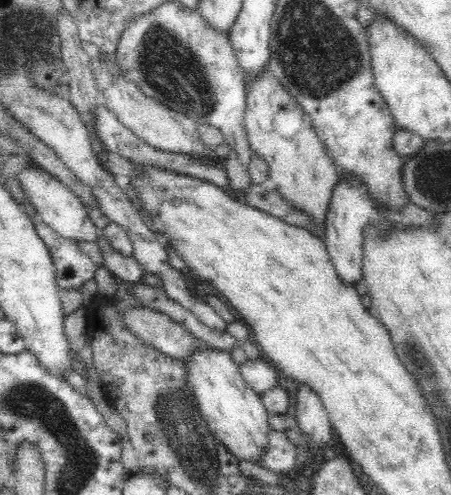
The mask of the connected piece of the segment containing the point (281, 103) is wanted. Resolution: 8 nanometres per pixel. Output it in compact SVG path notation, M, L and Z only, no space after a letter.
M268 68L252 82L244 80L244 84L244 126L250 148L268 165L269 179L274 180L275 189L283 199L324 229L332 190L339 178L338 166L317 137L308 113L297 105Z

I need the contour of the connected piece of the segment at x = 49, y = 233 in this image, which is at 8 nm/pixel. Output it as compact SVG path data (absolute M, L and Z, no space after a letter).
M42 222L35 223L35 230L52 256L59 290L79 290L79 287L95 278L97 266L80 252L76 242L63 238Z

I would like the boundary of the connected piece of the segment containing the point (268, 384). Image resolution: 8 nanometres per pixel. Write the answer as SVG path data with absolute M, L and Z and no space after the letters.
M264 357L246 359L239 366L239 372L245 383L259 395L278 385L277 373L272 364Z

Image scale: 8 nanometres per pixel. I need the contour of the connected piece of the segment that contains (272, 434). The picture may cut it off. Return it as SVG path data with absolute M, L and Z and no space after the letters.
M270 429L265 451L259 458L259 465L268 468L277 475L283 475L290 470L297 470L297 446L285 435L285 431Z

